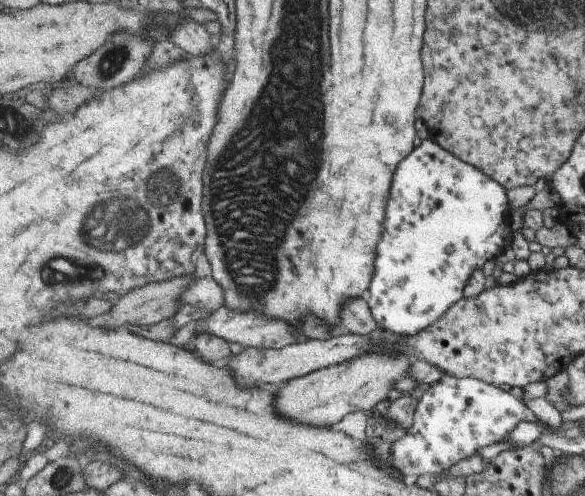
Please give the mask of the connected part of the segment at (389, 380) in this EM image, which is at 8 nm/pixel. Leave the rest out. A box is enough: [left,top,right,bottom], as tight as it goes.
[276,351,414,428]

